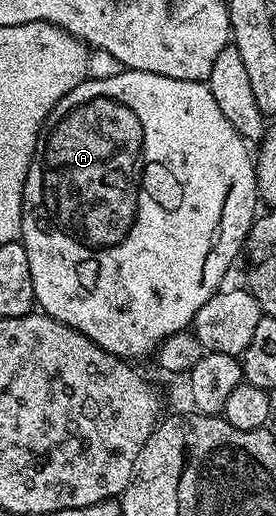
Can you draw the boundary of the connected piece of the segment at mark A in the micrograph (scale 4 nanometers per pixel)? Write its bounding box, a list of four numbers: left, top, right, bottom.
[19,68,259,360]

